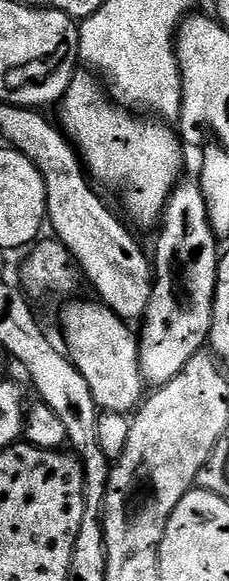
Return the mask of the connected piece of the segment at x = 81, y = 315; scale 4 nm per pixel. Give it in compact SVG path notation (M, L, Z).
M101 303L70 305L62 313L65 352L91 388L99 410L133 414L144 400L142 368L138 358L138 337L129 324Z

